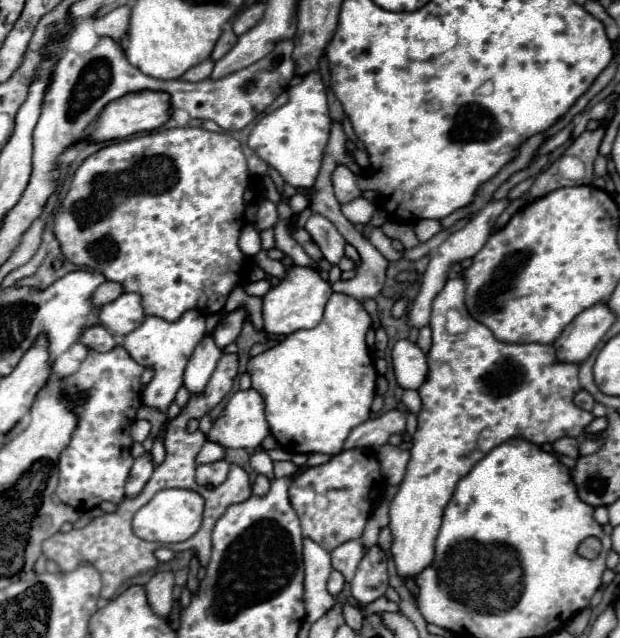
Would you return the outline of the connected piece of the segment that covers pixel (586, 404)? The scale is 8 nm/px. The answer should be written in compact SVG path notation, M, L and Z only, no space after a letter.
M578 391L576 393L576 397L574 397L574 403L580 407L580 409L584 409L584 411L592 411L592 407L594 407L594 397L588 393L588 391Z

